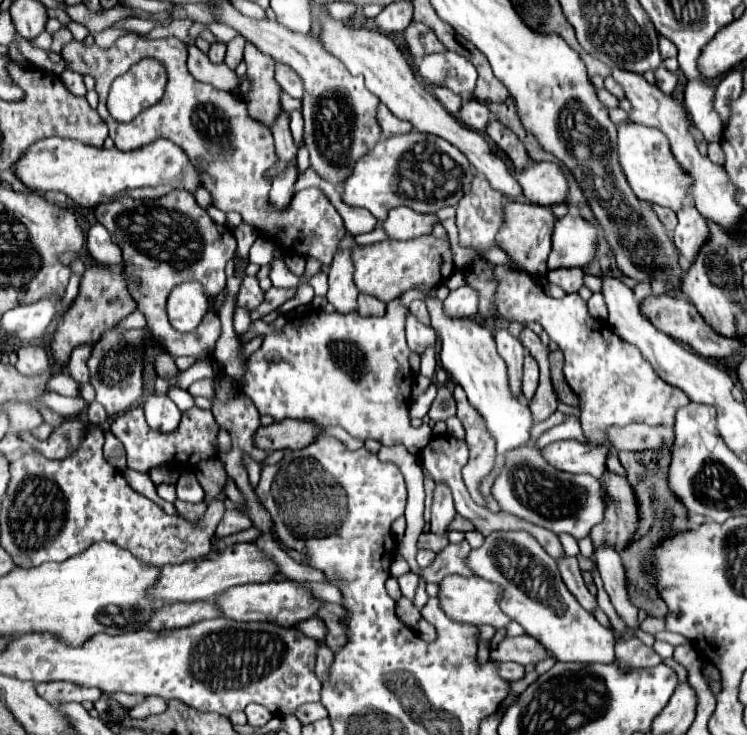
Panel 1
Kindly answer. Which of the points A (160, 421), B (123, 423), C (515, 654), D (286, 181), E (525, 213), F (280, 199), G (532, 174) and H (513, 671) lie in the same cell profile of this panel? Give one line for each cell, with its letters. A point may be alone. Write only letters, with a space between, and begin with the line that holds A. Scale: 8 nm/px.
A
B
C
D F
E
G
H

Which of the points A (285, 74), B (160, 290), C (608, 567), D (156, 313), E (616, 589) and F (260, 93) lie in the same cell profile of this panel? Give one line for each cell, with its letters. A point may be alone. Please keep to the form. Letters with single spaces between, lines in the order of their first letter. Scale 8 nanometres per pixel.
A
B D
C E
F

